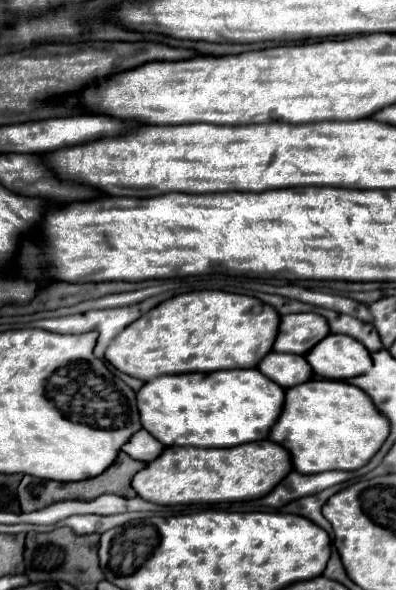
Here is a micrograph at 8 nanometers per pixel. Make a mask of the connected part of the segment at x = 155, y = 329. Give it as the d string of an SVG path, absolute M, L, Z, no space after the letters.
M223 290L179 294L129 324L105 350L105 358L121 372L143 382L163 374L257 368L273 350L281 316L259 298Z

